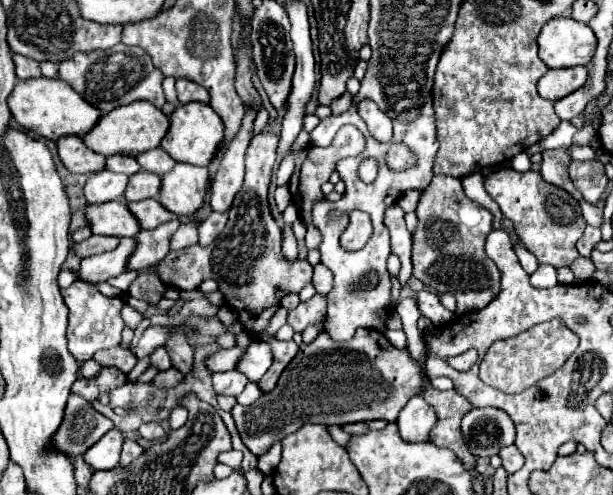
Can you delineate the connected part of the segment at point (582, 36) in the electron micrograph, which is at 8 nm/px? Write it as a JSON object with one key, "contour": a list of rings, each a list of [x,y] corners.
{"contour":[[[558,16],[540,30],[538,48],[548,68],[586,66],[594,56],[596,36],[588,24]]]}

